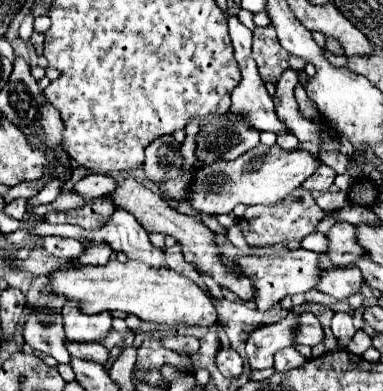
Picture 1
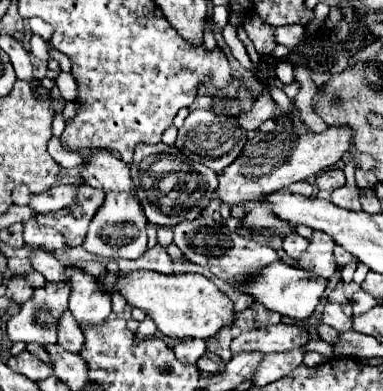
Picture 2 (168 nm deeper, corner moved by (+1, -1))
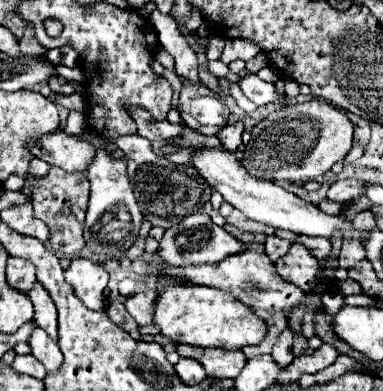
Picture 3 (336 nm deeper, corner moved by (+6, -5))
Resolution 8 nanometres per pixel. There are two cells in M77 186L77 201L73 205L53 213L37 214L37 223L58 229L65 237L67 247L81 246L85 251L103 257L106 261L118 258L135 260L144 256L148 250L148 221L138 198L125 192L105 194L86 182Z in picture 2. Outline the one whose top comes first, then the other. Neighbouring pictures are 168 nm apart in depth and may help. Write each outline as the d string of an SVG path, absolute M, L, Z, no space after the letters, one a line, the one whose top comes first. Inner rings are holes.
M86 182L78 184L77 201L68 208L53 213L37 214L37 223L58 229L66 239L67 247L81 246L89 225L103 206L105 193Z
M125 192L107 193L103 206L98 209L89 225L88 233L81 247L89 253L105 258L106 261L117 260L118 258L139 259L148 250L147 225L148 221L138 198L132 197Z

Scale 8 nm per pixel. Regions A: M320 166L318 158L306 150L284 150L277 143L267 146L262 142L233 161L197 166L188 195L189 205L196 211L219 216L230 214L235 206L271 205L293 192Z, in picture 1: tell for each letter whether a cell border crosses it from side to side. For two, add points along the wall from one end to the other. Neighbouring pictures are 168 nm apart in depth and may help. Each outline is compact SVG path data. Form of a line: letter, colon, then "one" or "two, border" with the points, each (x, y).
A: one

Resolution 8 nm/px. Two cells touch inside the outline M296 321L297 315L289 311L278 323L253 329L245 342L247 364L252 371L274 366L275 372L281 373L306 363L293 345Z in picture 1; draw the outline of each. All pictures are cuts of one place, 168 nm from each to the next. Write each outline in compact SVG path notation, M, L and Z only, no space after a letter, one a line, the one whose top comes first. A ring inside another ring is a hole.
M292 311L276 324L256 326L245 342L245 353L251 370L264 370L274 365L274 355L294 341L297 315Z
M295 345L282 348L282 351L276 352L274 355L274 370L281 373L293 368L300 368L306 363L306 358L296 350Z

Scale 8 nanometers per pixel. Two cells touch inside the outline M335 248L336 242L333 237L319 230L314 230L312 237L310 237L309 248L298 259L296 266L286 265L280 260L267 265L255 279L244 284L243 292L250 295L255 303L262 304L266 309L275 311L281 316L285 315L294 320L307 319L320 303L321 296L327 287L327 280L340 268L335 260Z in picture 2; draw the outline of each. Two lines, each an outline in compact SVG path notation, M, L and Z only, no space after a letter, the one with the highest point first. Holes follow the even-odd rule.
M314 230L310 244L304 255L296 264L301 269L313 271L319 277L328 280L340 268L336 263L334 249L336 242L333 237L319 230Z
M279 260L267 265L255 279L250 280L248 284L244 284L243 292L250 295L255 303L262 304L270 311L275 311L281 316L285 315L294 320L304 320L313 314L314 309L320 303L327 282L313 271L286 265Z

